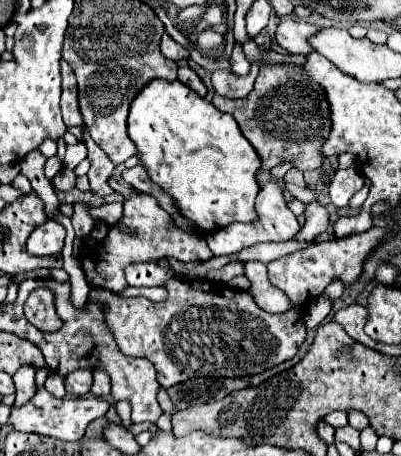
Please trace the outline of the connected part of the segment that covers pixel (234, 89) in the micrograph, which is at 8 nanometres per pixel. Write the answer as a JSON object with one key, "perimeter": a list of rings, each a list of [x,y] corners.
{"perimeter":[[[251,62],[251,70],[249,70],[247,76],[237,76],[233,72],[215,70],[213,72],[213,88],[221,96],[229,96],[229,98],[239,98],[241,96],[241,98],[245,98],[253,88],[257,72],[259,72],[257,62]]]}

